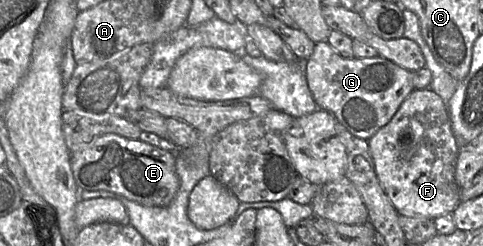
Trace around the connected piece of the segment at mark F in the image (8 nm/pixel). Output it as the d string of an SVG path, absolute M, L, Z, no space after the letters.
M429 88L414 89L390 122L367 142L377 178L399 215L434 220L452 214L460 202L460 187L455 180L460 144L439 95Z

